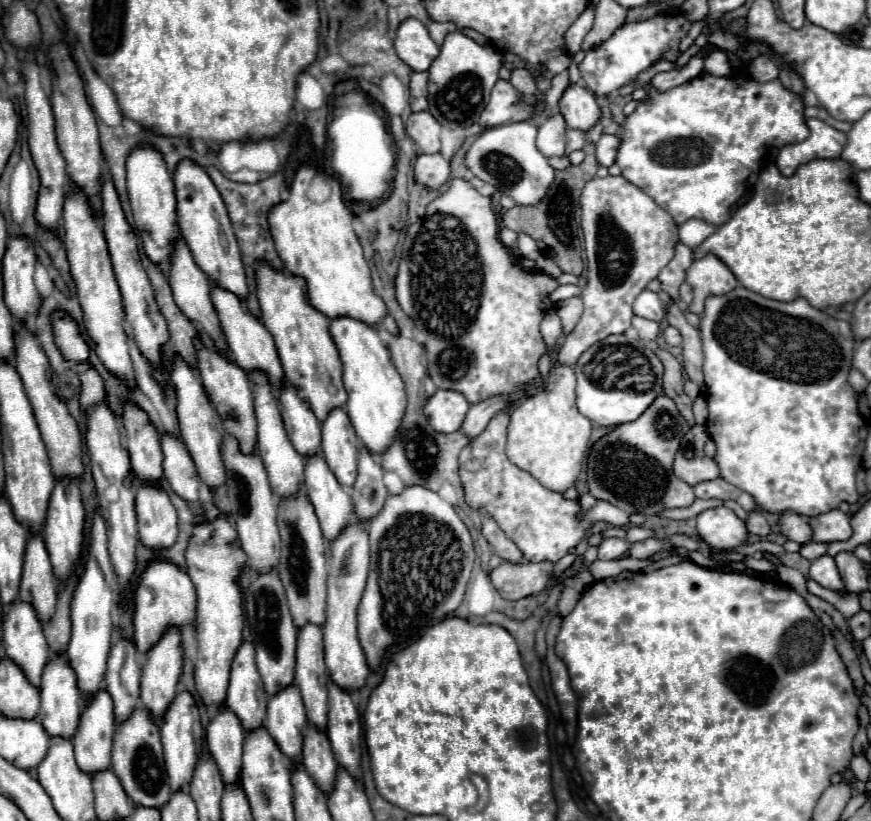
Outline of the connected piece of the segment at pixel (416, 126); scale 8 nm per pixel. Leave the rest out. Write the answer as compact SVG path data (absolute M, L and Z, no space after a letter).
M430 112L412 114L406 122L408 136L414 140L418 152L422 154L436 154L440 152L440 134L442 126Z

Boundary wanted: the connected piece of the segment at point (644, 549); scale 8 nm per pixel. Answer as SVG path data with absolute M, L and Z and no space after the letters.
M648 538L648 540L644 540L644 542L634 542L634 544L630 546L630 556L632 556L632 558L646 560L646 558L650 558L652 554L656 554L656 552L662 550L662 548L670 548L670 546L668 546L664 540Z

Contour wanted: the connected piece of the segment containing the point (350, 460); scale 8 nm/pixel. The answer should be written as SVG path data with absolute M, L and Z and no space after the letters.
M334 406L320 422L320 430L320 446L326 454L326 462L330 462L330 470L334 470L338 482L342 482L344 486L352 486L356 478L360 440L354 434L344 406Z

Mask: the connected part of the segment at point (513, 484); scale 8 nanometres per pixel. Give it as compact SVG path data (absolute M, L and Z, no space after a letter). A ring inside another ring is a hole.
M510 406L500 410L488 424L488 428L476 436L460 452L460 478L464 486L466 504L474 510L482 510L496 520L504 534L516 542L524 558L530 562L558 562L572 548L576 548L596 522L608 522L612 526L626 526L628 514L614 504L598 500L592 508L582 512L580 500L568 500L560 492L546 490L526 470L512 464L506 456L506 434L510 422Z

